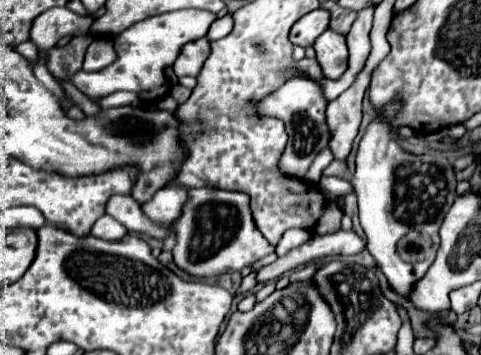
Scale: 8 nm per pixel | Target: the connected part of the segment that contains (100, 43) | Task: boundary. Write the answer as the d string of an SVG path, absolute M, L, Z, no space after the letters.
M93 38L93 42L87 48L87 54L85 54L83 70L87 70L87 72L103 70L109 64L113 64L115 60L117 60L117 52L115 52L113 40L111 38Z

